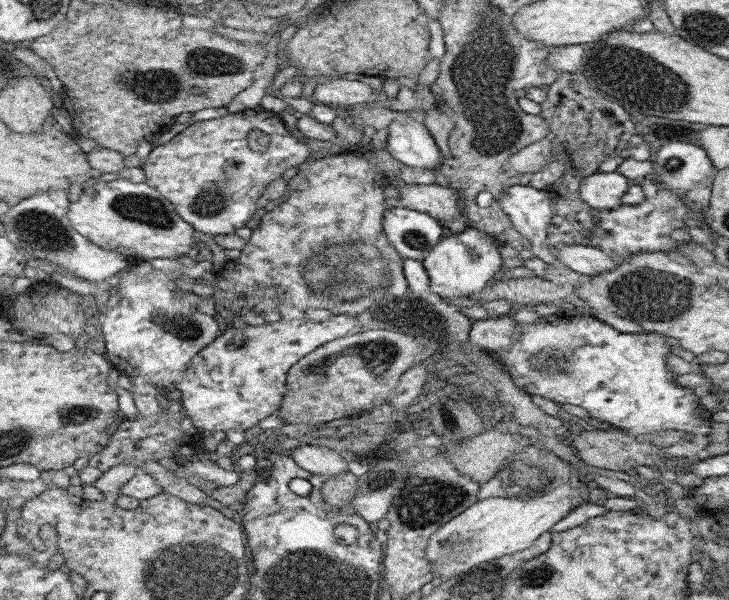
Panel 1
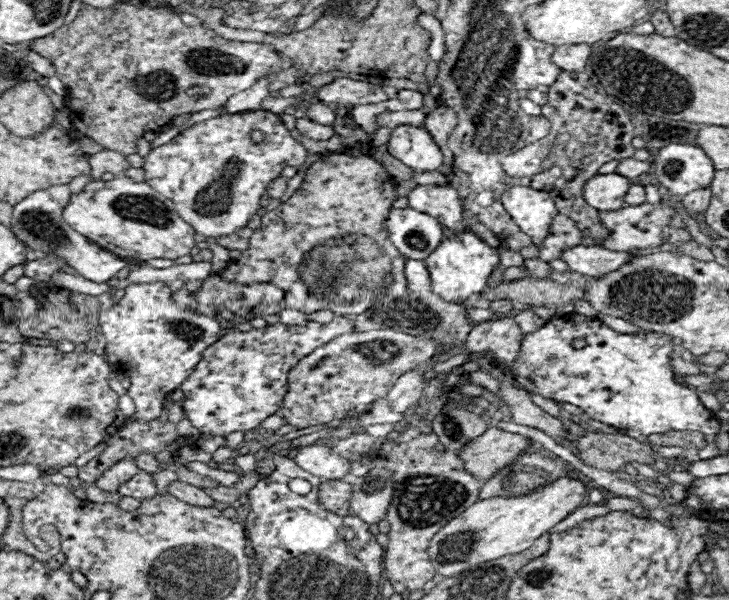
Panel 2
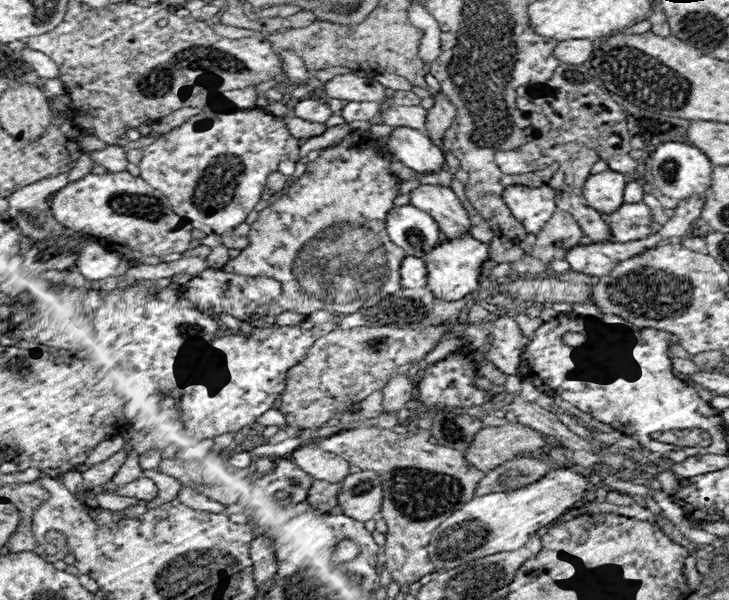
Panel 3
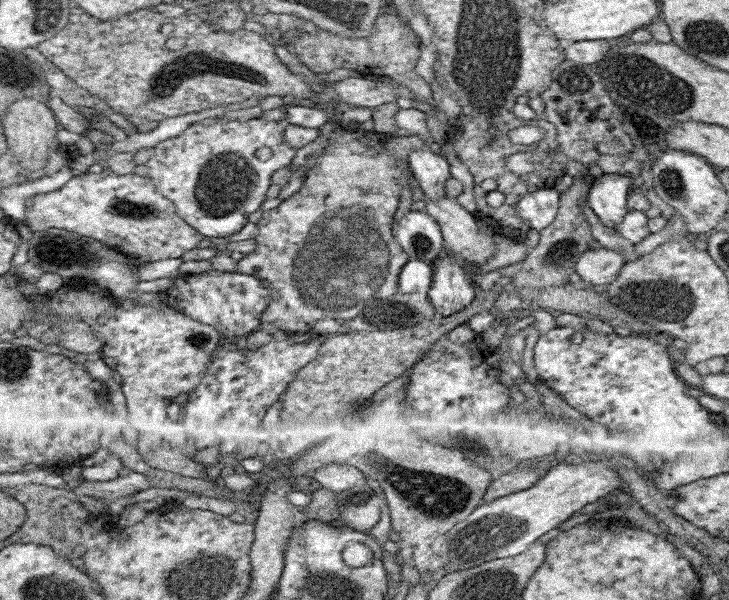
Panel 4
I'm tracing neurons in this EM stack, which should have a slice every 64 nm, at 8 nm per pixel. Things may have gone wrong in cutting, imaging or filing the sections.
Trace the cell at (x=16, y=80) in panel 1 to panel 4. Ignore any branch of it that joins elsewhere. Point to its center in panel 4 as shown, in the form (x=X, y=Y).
(x=29, y=128)

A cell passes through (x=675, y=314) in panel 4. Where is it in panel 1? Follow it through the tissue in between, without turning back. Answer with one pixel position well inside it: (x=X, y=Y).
(x=666, y=299)

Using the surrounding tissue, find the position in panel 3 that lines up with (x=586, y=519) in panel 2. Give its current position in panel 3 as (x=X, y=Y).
(x=582, y=515)

